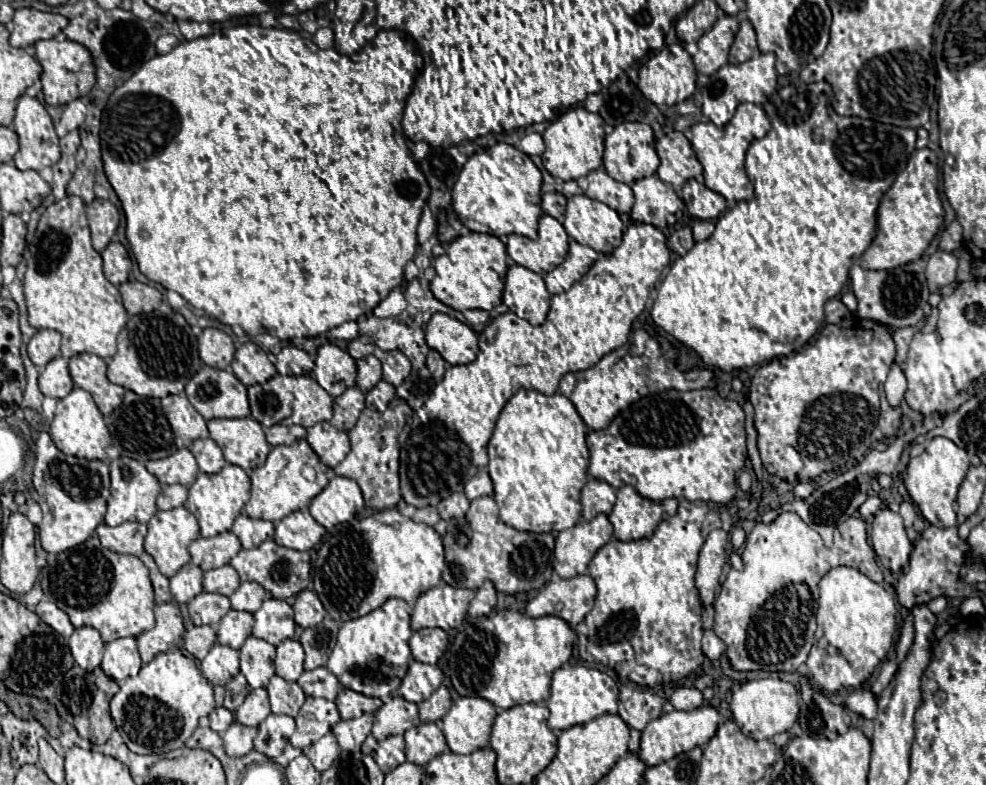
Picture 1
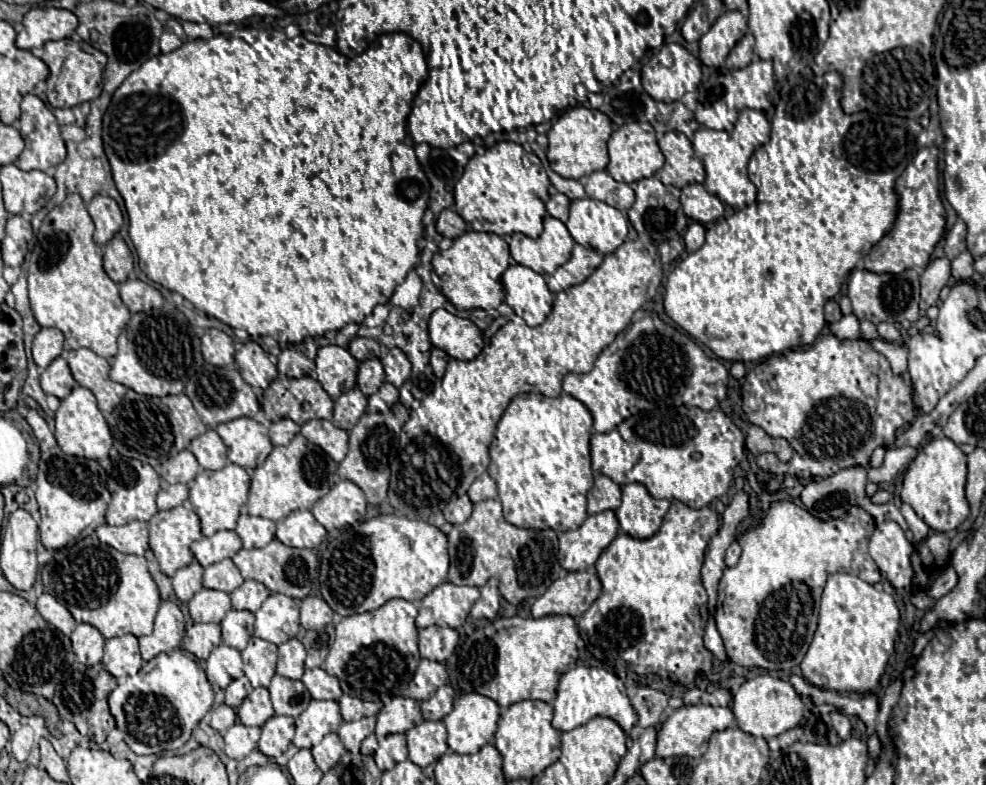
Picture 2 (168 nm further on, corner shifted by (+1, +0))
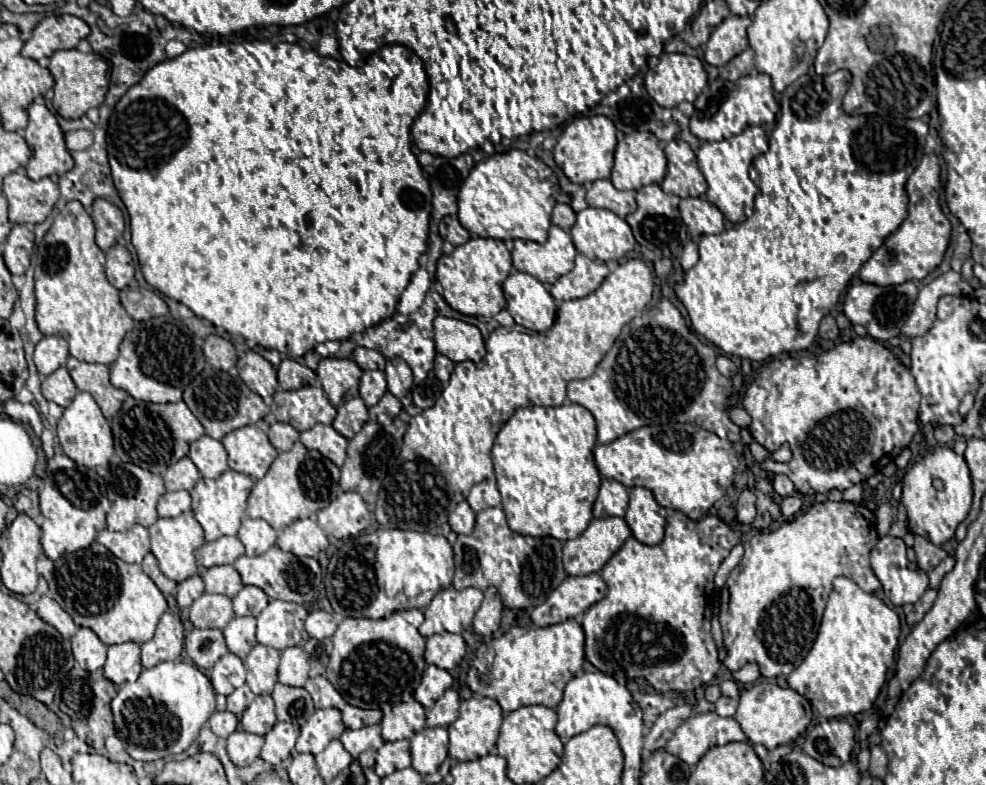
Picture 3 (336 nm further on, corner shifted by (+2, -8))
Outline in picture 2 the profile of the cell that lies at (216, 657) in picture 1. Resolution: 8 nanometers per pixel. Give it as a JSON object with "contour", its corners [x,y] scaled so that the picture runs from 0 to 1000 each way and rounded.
{"contour":[[[224,820],[210,838],[208,856],[210,856],[210,864],[212,864],[212,869],[216,874],[230,876],[234,871],[234,866],[246,861],[246,841],[244,841],[244,833],[238,825],[234,825],[230,820]]]}

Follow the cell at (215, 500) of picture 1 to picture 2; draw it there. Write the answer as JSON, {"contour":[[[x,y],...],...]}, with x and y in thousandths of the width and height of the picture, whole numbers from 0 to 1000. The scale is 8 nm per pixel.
{"contour":[[[232,591],[220,601],[204,599],[200,609],[192,617],[192,637],[204,662],[206,683],[216,683],[220,675],[236,675],[244,645],[251,639],[251,627],[253,627],[253,604],[248,596],[240,591]]]}

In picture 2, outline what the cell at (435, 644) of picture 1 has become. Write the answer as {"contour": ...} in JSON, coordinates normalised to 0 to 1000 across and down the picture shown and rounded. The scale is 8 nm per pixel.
{"contour":[[[435,797],[425,803],[425,831],[427,838],[449,843],[453,841],[466,818],[466,805],[457,800],[445,800],[445,797]]]}

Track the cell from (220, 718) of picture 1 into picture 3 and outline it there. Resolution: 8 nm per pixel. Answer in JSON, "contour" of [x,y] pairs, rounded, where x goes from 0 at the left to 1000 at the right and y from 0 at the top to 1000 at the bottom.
{"contour":[[[217,907],[211,917],[213,930],[223,938],[223,940],[231,940],[239,927],[241,927],[241,915],[235,907]]]}

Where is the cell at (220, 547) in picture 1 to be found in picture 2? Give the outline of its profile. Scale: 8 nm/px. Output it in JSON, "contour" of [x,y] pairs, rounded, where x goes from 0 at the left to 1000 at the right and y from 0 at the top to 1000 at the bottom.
{"contour":[[[222,675],[212,685],[204,685],[194,693],[194,703],[202,713],[204,721],[212,721],[224,716],[226,711],[236,711],[244,701],[244,685],[236,675]]]}

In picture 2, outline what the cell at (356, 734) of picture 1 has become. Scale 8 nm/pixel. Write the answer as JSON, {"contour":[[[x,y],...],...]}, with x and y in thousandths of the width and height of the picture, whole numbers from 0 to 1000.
{"contour":[[[376,912],[376,915],[366,915],[362,920],[348,920],[342,935],[356,961],[364,961],[364,950],[368,940],[378,935],[378,930],[380,930],[380,915]]]}

